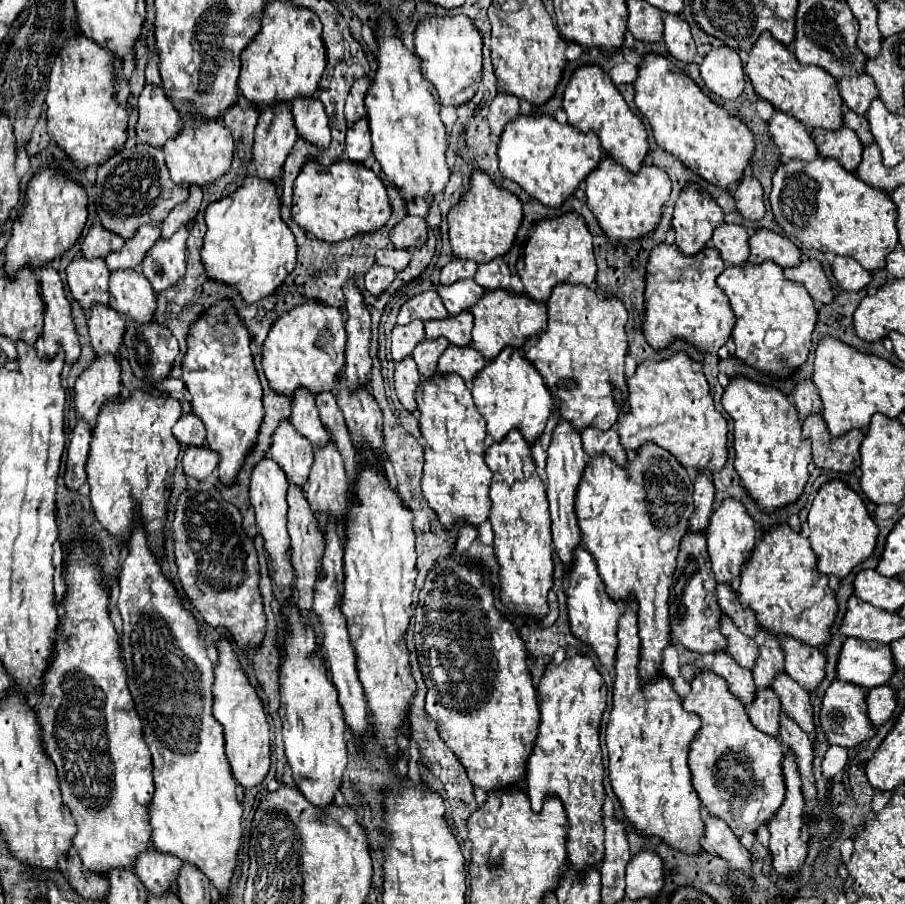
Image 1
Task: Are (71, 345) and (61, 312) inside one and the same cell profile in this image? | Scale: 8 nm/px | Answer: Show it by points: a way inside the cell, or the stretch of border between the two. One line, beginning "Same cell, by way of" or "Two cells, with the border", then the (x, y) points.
Same cell, by way of (58, 332)

